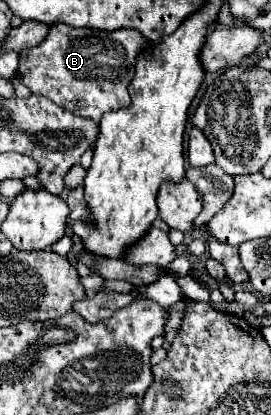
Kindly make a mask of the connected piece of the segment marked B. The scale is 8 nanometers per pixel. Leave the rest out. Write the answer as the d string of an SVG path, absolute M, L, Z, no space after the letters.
M54 24L36 48L20 52L18 78L32 94L50 98L74 116L100 122L104 112L130 106L128 84L134 78L136 58L146 48L148 42L138 30L120 28L112 32L94 32L90 28Z

